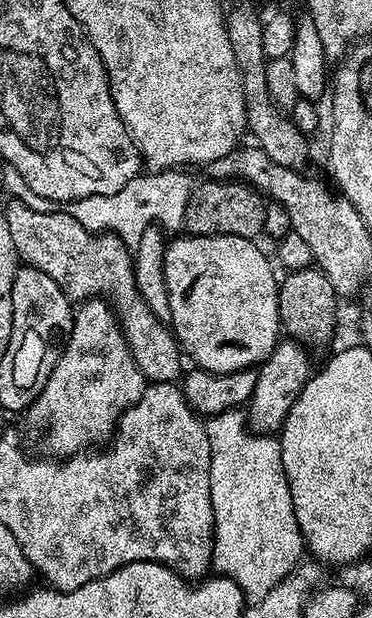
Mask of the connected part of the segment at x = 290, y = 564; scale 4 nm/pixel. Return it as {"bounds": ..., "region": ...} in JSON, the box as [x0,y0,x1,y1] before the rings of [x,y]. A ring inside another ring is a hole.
{"bounds":[204,410,303,598],"region":[[[241,410],[210,416],[204,426],[211,442],[212,571],[236,582],[246,597],[260,598],[275,590],[303,560],[303,541],[283,470],[281,441],[250,427]]]}

